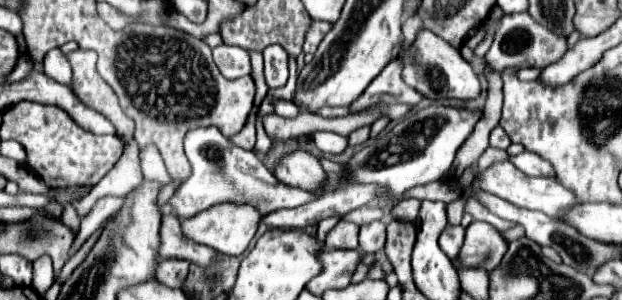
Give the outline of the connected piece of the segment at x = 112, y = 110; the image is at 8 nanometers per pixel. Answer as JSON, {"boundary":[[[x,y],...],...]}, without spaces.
{"boundary":[[[74,50],[66,54],[66,58],[74,72],[71,88],[77,98],[110,118],[116,126],[116,134],[124,142],[130,142],[134,138],[134,122],[122,112],[114,90],[110,90],[110,86],[100,78],[96,70],[96,54],[92,50]]]}

